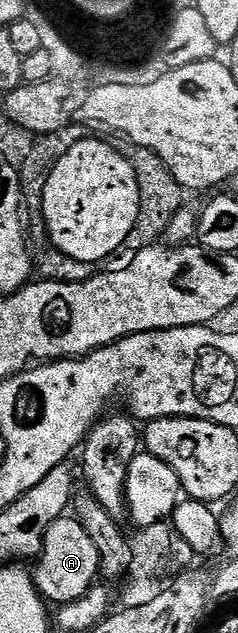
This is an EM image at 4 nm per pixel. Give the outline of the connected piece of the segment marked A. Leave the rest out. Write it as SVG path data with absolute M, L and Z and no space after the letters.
M66 515L55 519L55 523L47 527L45 545L41 548L36 565L35 580L38 591L46 602L53 604L54 601L54 606L60 607L84 597L93 588L101 572L99 547L95 547L95 539L91 539L91 535L83 531L76 516Z

